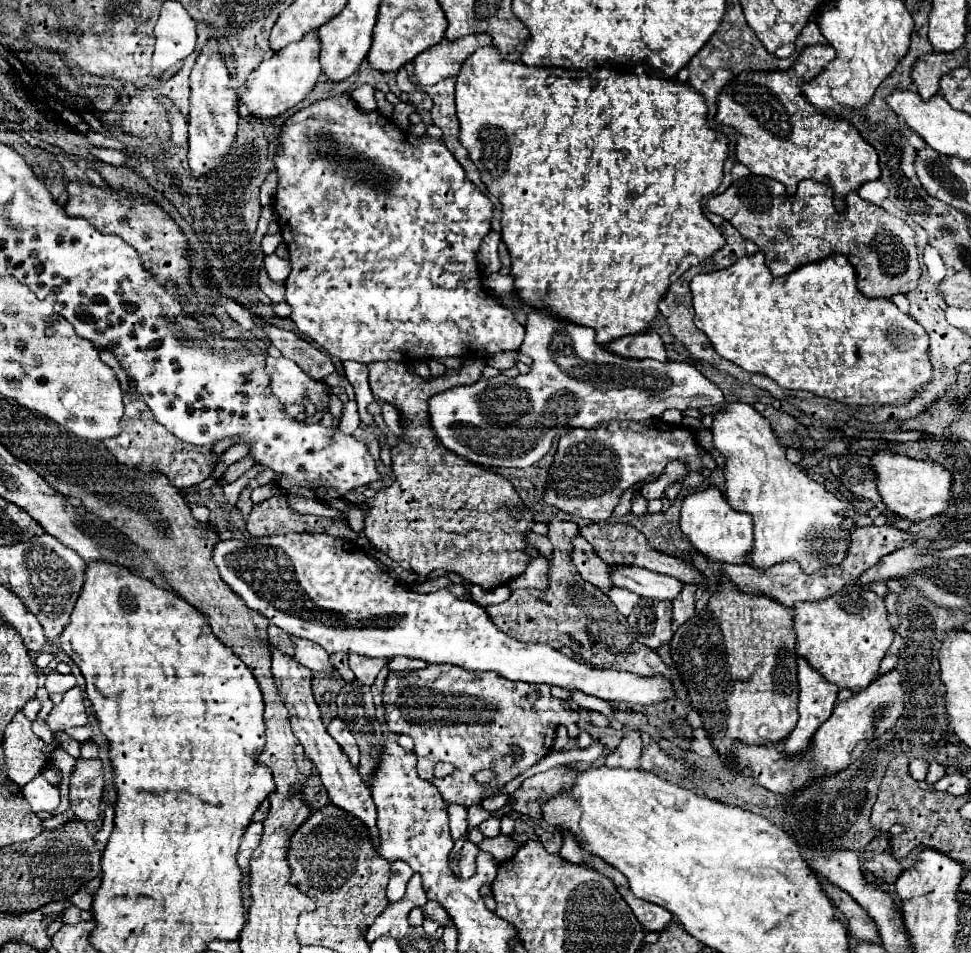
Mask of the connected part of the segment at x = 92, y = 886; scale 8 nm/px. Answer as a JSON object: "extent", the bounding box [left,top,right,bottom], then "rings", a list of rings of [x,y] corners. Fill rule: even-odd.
{"extent":[69,878,101,910],"rings":[[[93,878],[93,880],[87,882],[83,888],[79,888],[69,900],[71,900],[77,908],[81,908],[81,910],[91,910],[91,896],[93,896],[95,890],[99,888],[99,884],[101,884],[101,880],[99,880],[99,878]]]}

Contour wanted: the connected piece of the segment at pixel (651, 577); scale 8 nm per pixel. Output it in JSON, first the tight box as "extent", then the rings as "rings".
{"extent":[609,564,681,600],"rings":[[[617,564],[609,568],[611,582],[617,588],[631,590],[639,596],[657,598],[657,600],[675,600],[681,592],[681,582],[667,576],[657,574],[647,568],[639,568],[633,564]]]}

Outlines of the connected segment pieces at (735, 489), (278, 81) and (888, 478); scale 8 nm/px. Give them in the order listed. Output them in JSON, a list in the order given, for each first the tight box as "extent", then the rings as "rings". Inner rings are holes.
[{"extent":[713,402,851,572],"rings":[[[729,402],[723,404],[721,412],[713,414],[713,444],[719,454],[725,458],[725,494],[731,500],[733,508],[739,512],[749,512],[755,526],[755,544],[753,544],[753,566],[769,568],[773,564],[797,560],[805,572],[817,572],[819,568],[839,564],[847,552],[849,530],[839,530],[839,520],[851,508],[851,502],[841,500],[837,494],[829,492],[825,484],[809,478],[797,464],[791,464],[785,456],[785,448],[779,444],[769,420],[765,420],[751,404]]]},{"extent":[241,30,321,118],"rings":[[[311,30],[305,34],[299,42],[293,42],[279,52],[275,52],[271,58],[265,58],[251,74],[249,74],[249,90],[241,96],[241,104],[245,104],[245,110],[255,118],[275,118],[289,110],[291,106],[299,104],[313,88],[313,84],[321,78],[321,62],[319,62],[321,42],[317,30]]]},{"extent":[873,450,953,522],"rings":[[[879,450],[873,456],[873,466],[879,476],[877,488],[889,512],[895,512],[901,518],[919,522],[935,514],[943,514],[951,508],[953,502],[953,474],[937,462],[931,460],[913,460],[893,450]]]}]

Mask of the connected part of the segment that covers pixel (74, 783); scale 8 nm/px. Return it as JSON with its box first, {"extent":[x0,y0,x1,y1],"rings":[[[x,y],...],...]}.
{"extent":[69,760,105,823],"rings":[[[77,760],[69,784],[69,810],[83,822],[95,823],[100,818],[105,770],[101,760]]]}

